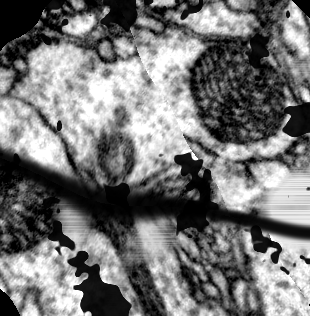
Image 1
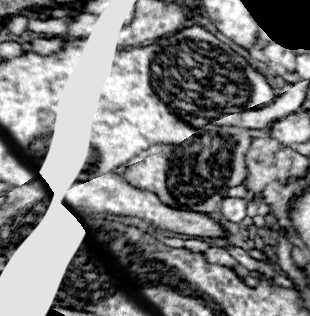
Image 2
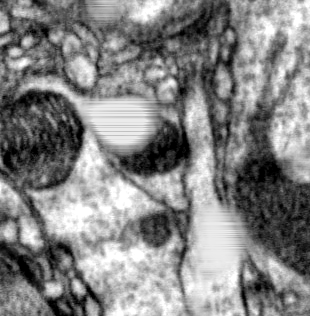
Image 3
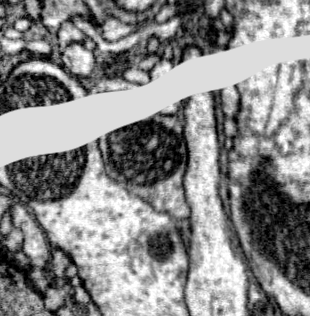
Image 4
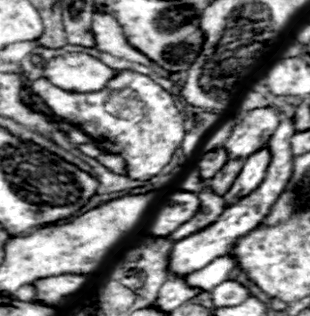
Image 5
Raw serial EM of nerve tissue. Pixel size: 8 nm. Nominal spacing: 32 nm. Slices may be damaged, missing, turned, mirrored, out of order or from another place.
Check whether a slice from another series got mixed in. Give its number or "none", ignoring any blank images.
5

